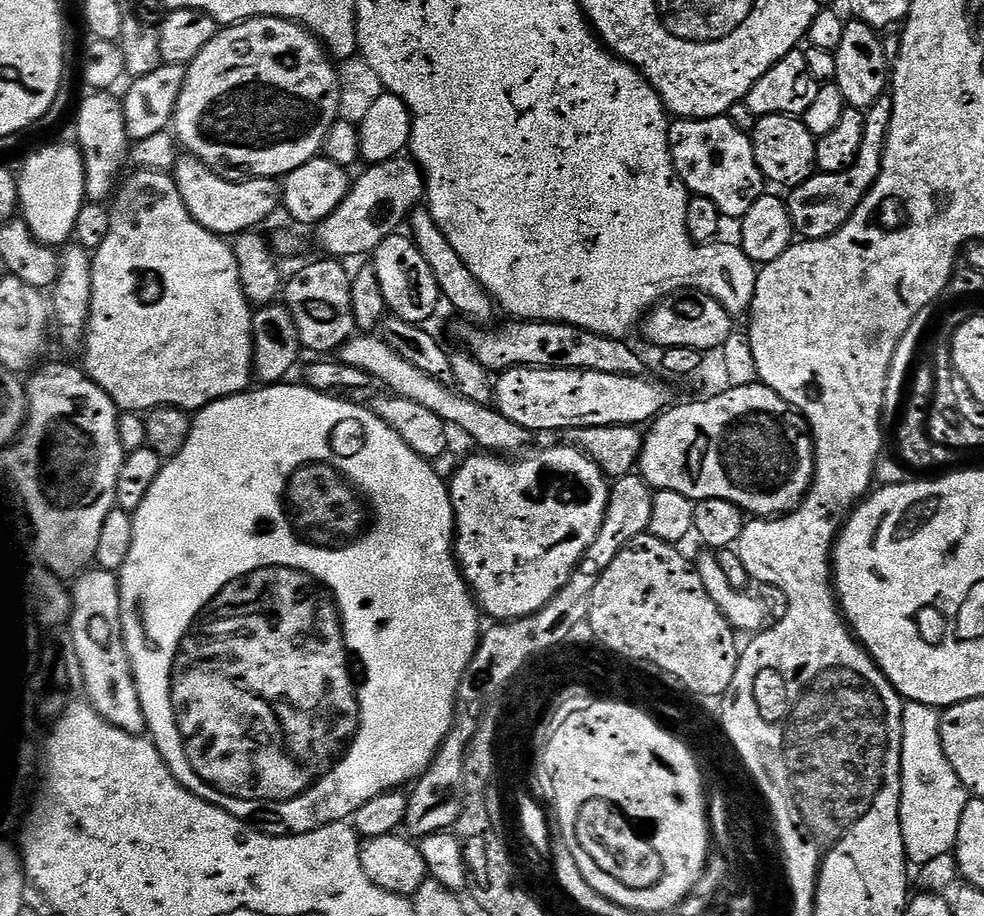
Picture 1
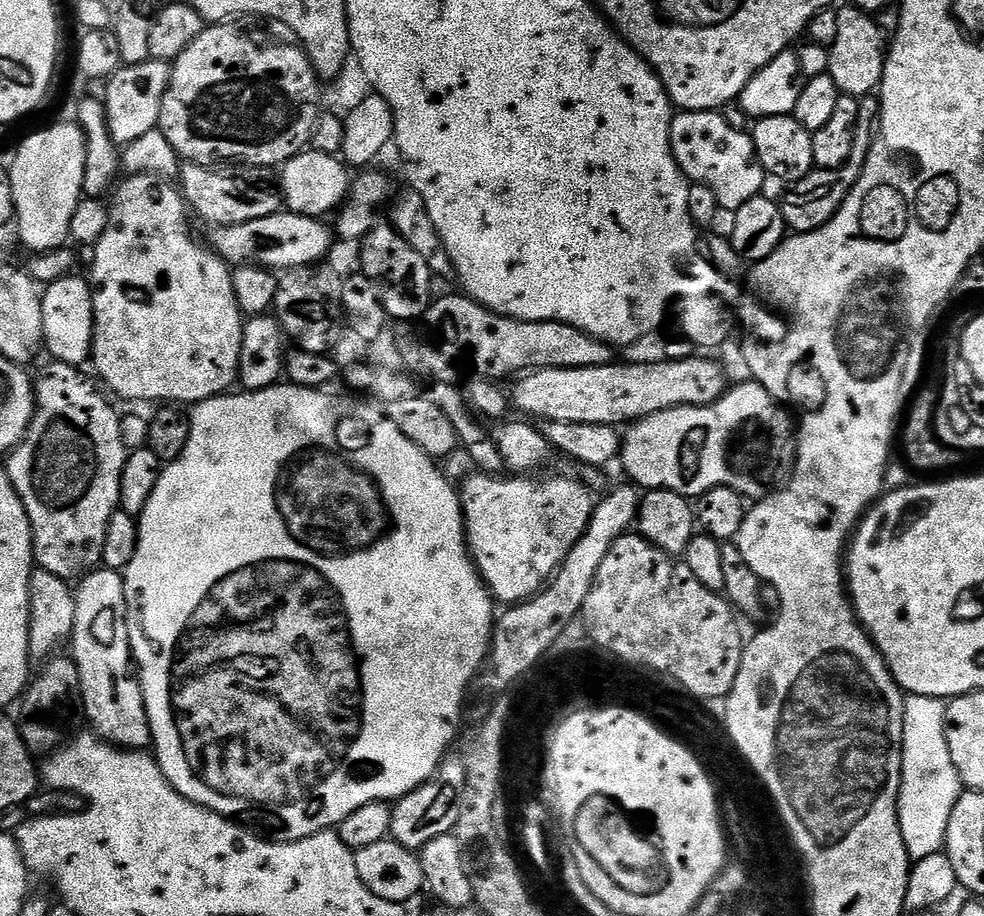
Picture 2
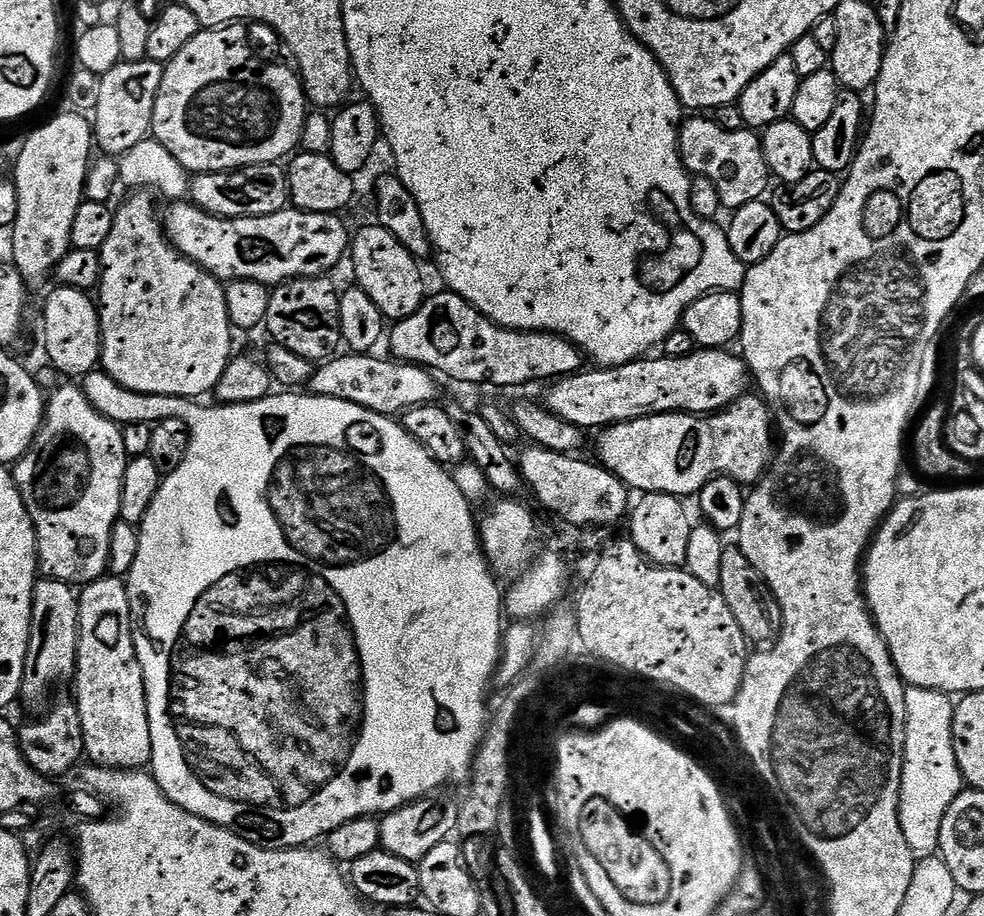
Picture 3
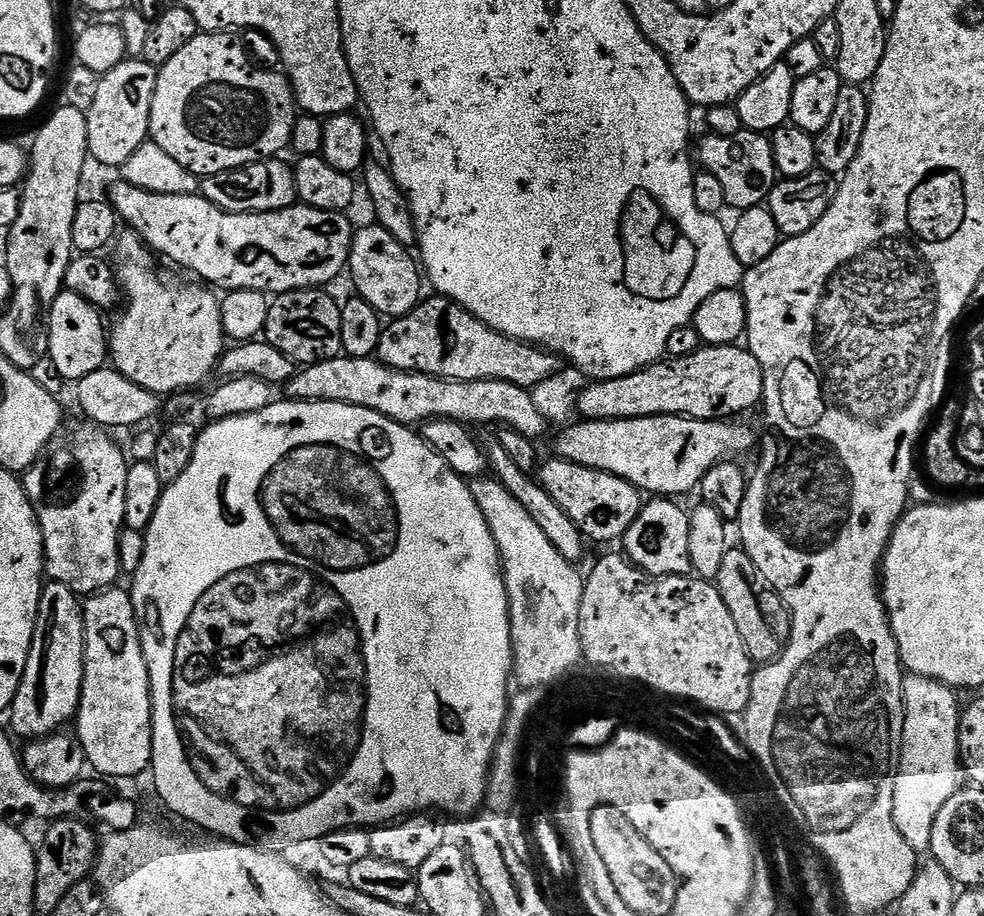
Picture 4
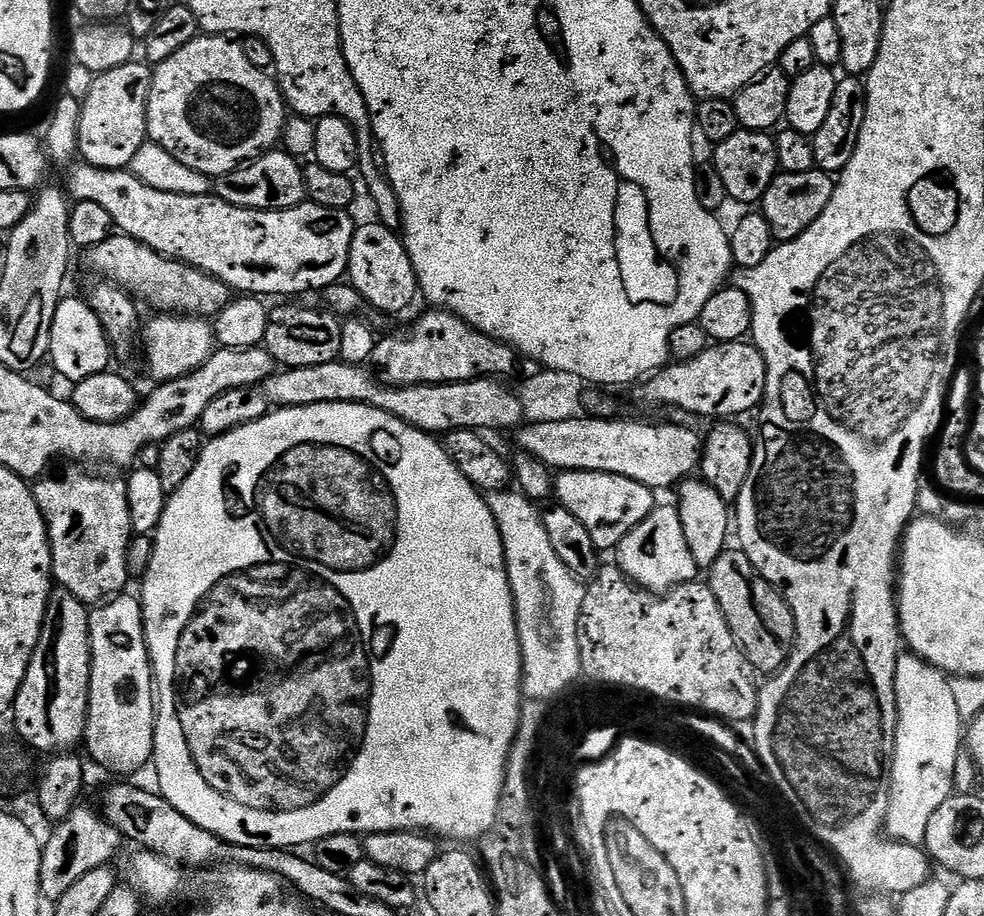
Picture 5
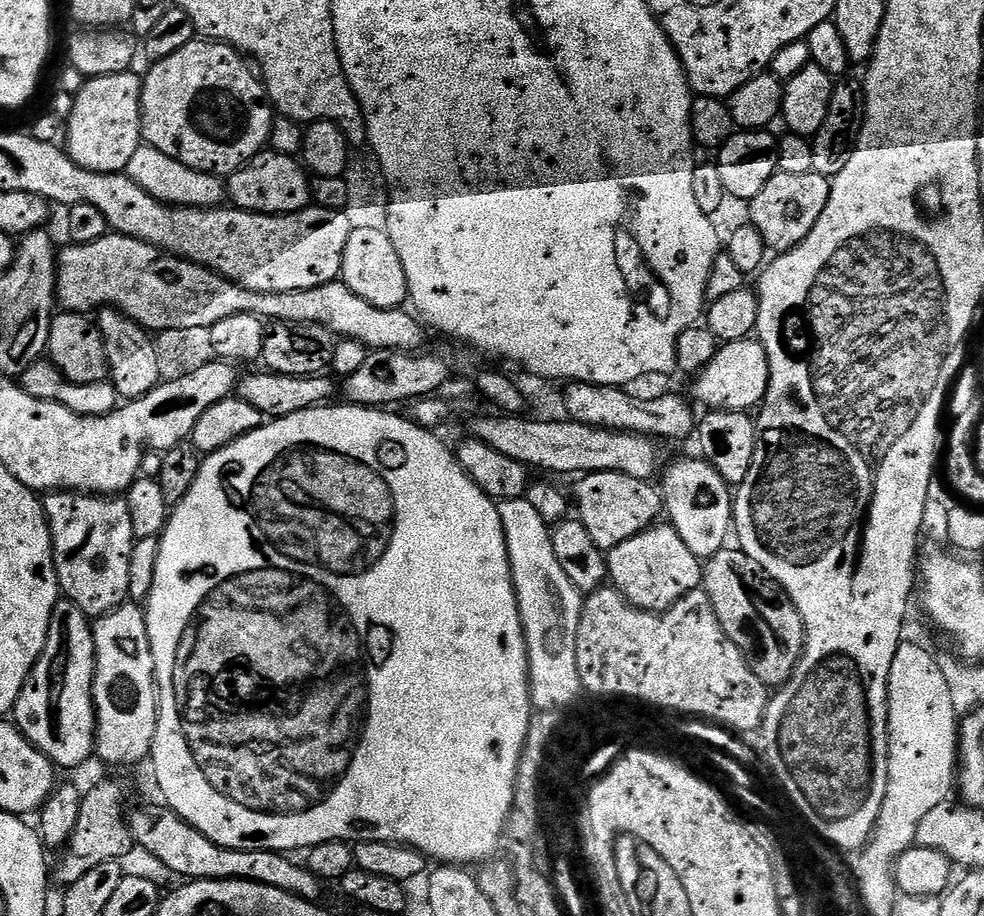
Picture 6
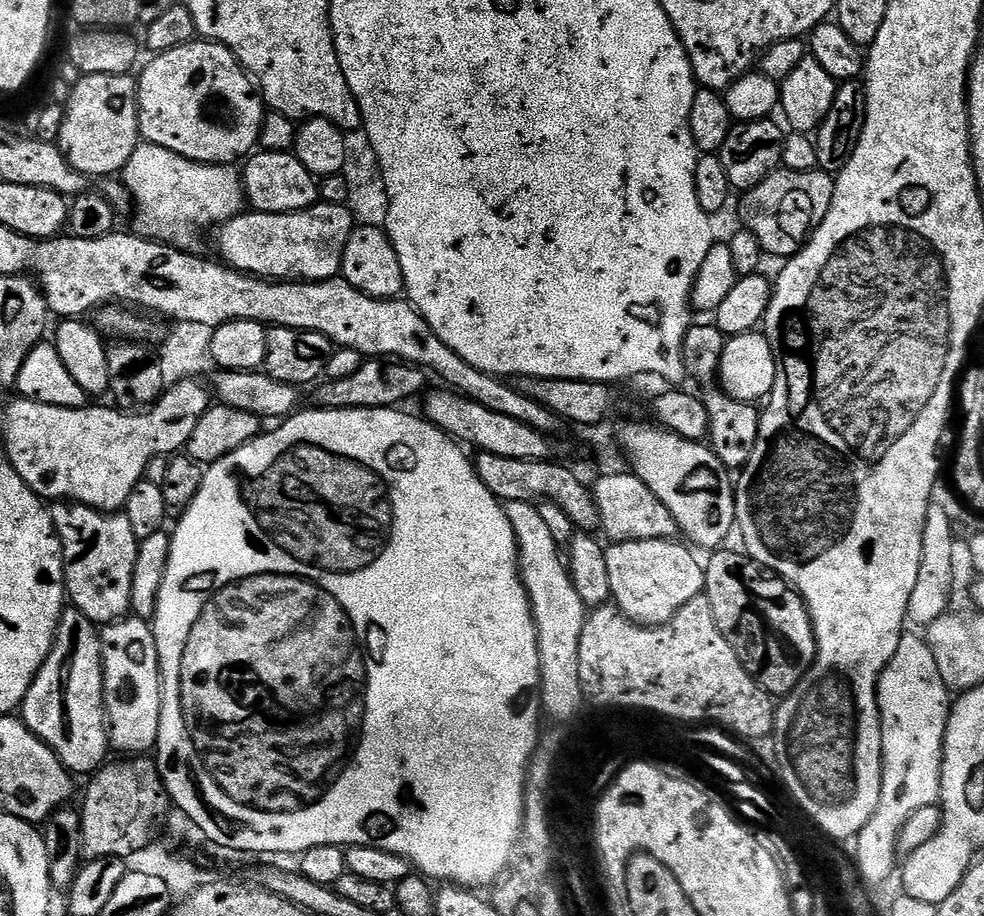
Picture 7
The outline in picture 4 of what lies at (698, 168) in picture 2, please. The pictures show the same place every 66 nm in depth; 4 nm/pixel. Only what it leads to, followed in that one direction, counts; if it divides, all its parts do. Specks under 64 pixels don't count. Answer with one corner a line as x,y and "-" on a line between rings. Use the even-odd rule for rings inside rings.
747,130
730,138
711,134
705,137
700,144
700,160
704,163
701,165
703,171
718,178
718,183
726,194
727,207
736,208
735,210
761,207
771,194
772,187
778,182
771,139
765,133

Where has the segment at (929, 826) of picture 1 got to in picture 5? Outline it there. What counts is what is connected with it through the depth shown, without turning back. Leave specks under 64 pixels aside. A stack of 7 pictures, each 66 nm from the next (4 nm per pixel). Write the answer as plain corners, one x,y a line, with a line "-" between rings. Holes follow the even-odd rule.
915,654
897,655
894,670
894,694
896,695
896,741
892,747
890,775
888,777
888,809
884,819
884,832
901,844
923,845
926,826
934,818
934,810
942,806
954,794
952,783
956,780
956,763
962,756
962,721
958,705
950,690
950,679
939,668
927,664

